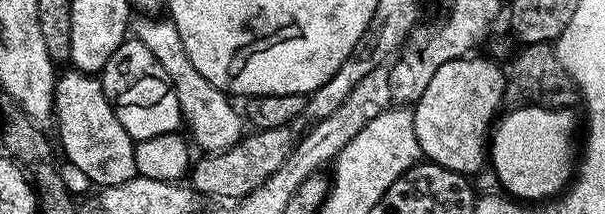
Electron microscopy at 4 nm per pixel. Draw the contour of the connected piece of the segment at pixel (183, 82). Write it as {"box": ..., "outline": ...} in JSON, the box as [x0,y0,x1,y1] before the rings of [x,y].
{"box":[132,16,244,154],"outline":[[[139,16],[132,25],[133,36],[140,43],[144,43],[144,47],[148,47],[152,55],[156,55],[160,67],[164,67],[164,71],[169,75],[170,87],[180,103],[185,128],[190,128],[190,133],[194,136],[193,144],[198,144],[207,154],[223,153],[225,149],[242,140],[244,136],[244,130],[242,130],[244,117],[239,106],[237,109],[233,105],[235,102],[227,94],[212,87],[212,83],[208,83],[208,79],[204,79],[204,75],[200,75],[200,71],[192,67],[184,51],[184,39],[180,39],[180,31],[176,31],[174,22],[169,19],[154,21],[158,20],[155,20],[153,16]]]}

